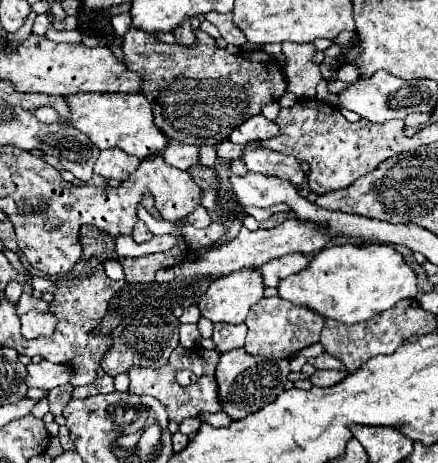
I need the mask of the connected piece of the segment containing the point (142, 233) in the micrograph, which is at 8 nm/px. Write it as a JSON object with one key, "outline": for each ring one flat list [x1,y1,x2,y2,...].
{"outline":[[136,222,136,226,134,226,134,232,132,232,132,238,134,238,134,242,138,242,138,244,142,244,142,242,146,242,146,240,150,240,152,238,152,232,146,228,146,224,144,222]]}

